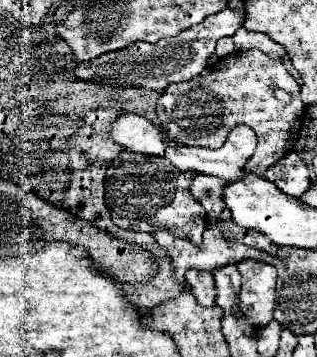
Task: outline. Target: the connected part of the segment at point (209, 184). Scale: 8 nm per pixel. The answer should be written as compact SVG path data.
M197 174L191 180L191 194L203 204L203 208L211 220L217 220L221 210L225 208L223 200L221 200L221 190L225 184L227 184L225 180L213 178L207 174Z

